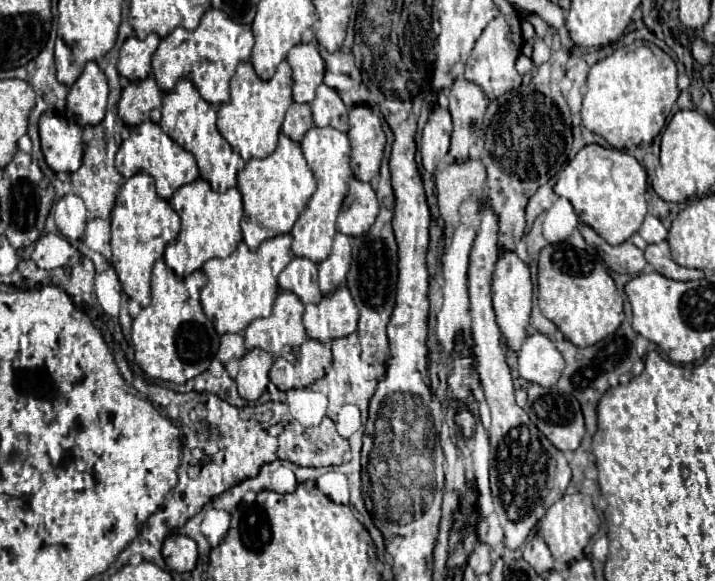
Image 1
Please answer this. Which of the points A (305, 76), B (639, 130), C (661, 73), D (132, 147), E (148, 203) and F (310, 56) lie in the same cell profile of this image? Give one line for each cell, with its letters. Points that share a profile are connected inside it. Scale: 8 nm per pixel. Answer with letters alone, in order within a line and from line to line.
A F
B C
D
E

